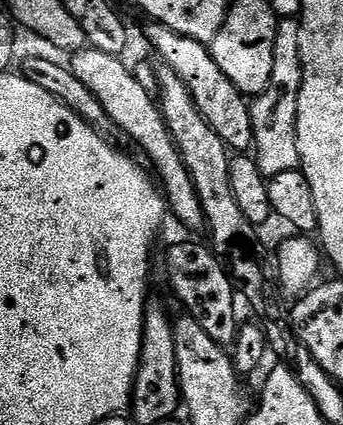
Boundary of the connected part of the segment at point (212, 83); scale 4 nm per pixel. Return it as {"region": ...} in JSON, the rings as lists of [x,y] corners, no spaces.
{"region":[[[161,23],[148,24],[147,39],[162,58],[162,64],[174,69],[179,79],[187,85],[196,107],[204,119],[215,129],[221,140],[230,150],[237,153],[248,152],[253,147],[253,126],[246,96],[242,95],[237,86],[215,64],[210,48],[186,35],[175,33]]]}

